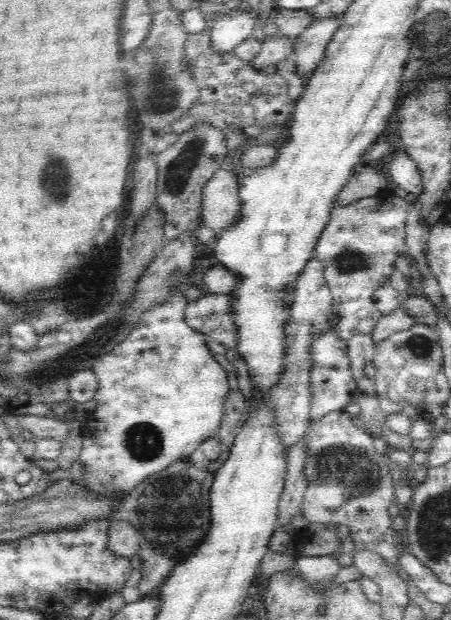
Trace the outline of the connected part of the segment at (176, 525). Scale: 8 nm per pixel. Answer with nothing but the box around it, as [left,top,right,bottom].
[108,460,214,597]

